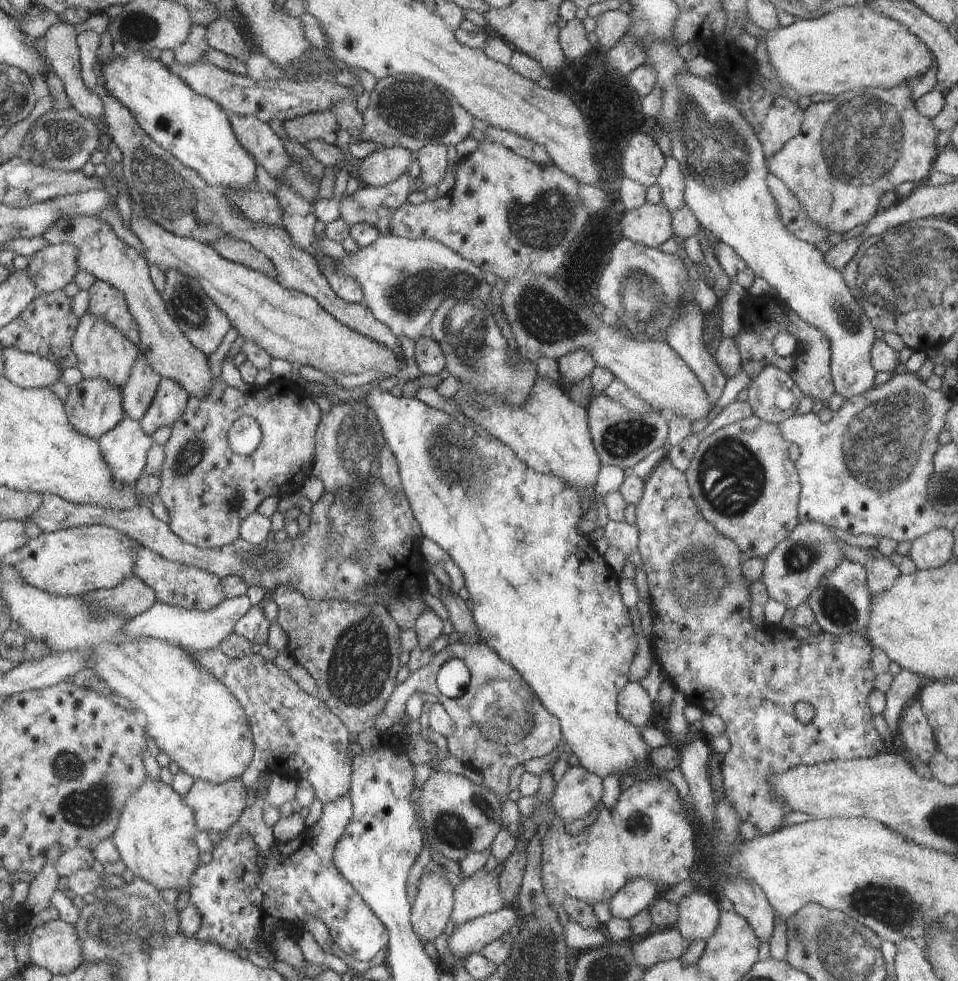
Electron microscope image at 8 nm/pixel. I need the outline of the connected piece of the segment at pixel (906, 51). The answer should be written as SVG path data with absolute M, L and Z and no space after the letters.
M868 5L836 7L831 13L817 19L800 19L791 26L779 26L767 32L765 44L776 74L775 81L792 88L799 96L809 97L816 92L838 96L858 89L891 89L898 85L909 85L911 81L922 78L934 66L935 60L930 49L903 24Z

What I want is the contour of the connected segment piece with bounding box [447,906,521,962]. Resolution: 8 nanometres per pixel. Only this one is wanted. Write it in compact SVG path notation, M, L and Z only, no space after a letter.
M504 906L495 913L467 920L456 925L447 938L450 956L456 962L459 957L465 958L481 950L492 941L500 939L514 924L520 924L519 912L516 906Z

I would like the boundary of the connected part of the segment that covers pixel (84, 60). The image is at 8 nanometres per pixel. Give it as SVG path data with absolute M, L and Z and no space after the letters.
M83 30L76 36L76 43L80 53L80 75L82 81L91 90L97 85L95 68L97 62L97 53L101 43L101 35L95 30Z

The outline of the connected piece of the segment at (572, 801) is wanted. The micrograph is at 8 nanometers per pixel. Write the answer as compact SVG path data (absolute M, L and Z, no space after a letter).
M580 765L568 767L552 798L555 816L565 824L585 817L601 801L603 780Z

